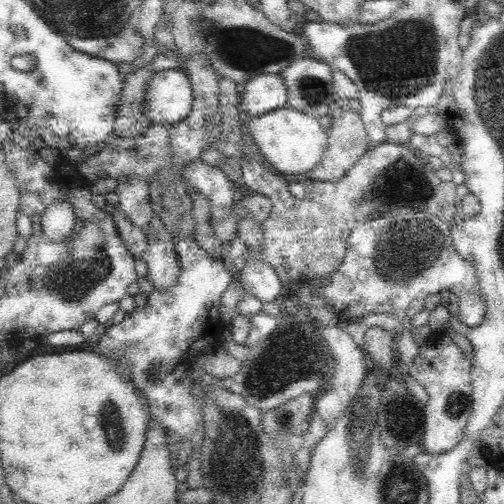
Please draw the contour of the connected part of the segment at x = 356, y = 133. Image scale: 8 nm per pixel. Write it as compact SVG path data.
M334 100L334 104L330 106L330 112L328 112L332 118L332 127L327 129L326 150L324 150L320 162L305 173L304 179L310 178L315 181L328 182L340 180L372 146L359 111L352 108L343 110L336 102L337 100Z

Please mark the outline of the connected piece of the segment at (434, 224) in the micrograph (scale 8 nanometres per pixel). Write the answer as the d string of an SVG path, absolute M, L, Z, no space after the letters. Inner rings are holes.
M400 207L374 218L356 223L347 238L342 264L328 278L313 287L326 304L338 314L338 320L360 320L368 313L384 313L409 327L418 312L424 310L424 300L430 294L449 290L453 299L459 301L458 319L468 327L476 328L486 317L486 303L482 303L476 291L476 271L472 263L464 260L454 248L451 229L455 225L434 215L418 211L414 207Z

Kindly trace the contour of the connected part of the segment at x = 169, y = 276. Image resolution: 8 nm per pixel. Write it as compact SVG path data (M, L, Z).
M160 229L154 236L148 234L148 246L142 253L142 260L147 264L147 278L158 291L168 290L176 284L181 271L173 234Z

